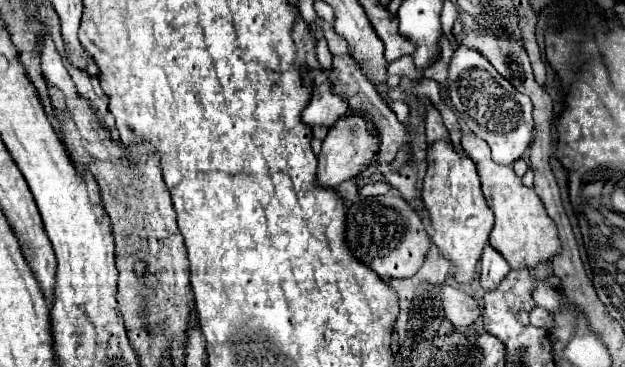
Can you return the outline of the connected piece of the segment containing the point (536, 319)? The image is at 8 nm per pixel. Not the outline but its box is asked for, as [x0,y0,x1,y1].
[529,307,554,330]

